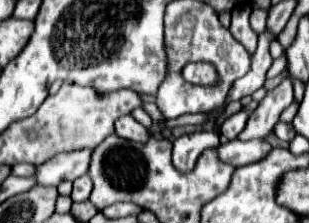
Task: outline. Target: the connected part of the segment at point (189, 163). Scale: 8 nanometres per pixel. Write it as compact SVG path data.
M204 130L204 132L194 132L186 134L174 140L174 150L172 150L172 162L180 172L190 172L198 160L198 156L206 148L216 148L220 144L220 134L214 130Z

